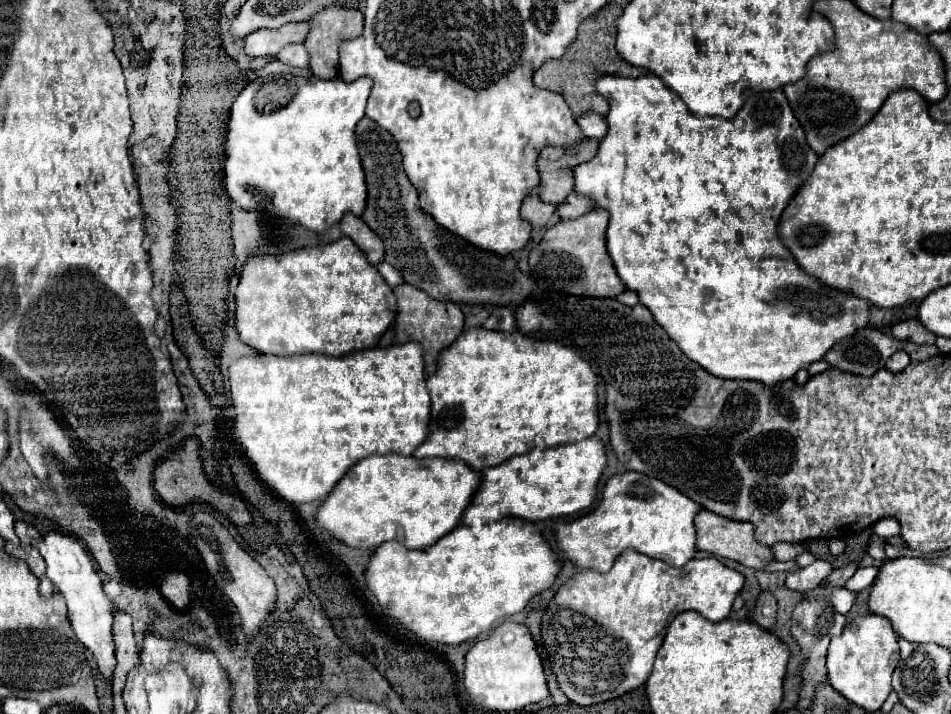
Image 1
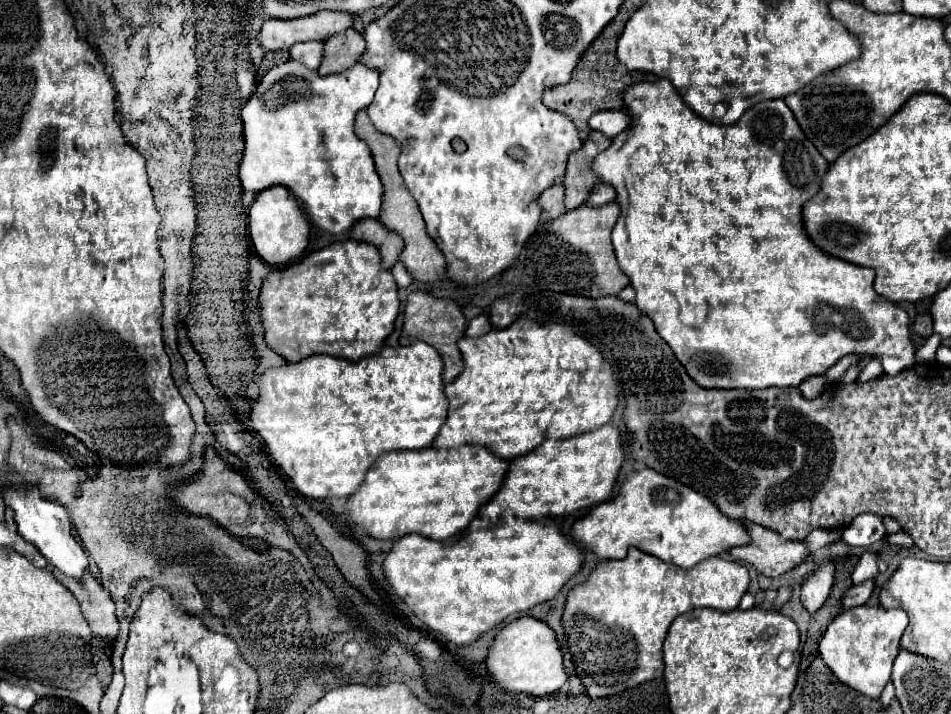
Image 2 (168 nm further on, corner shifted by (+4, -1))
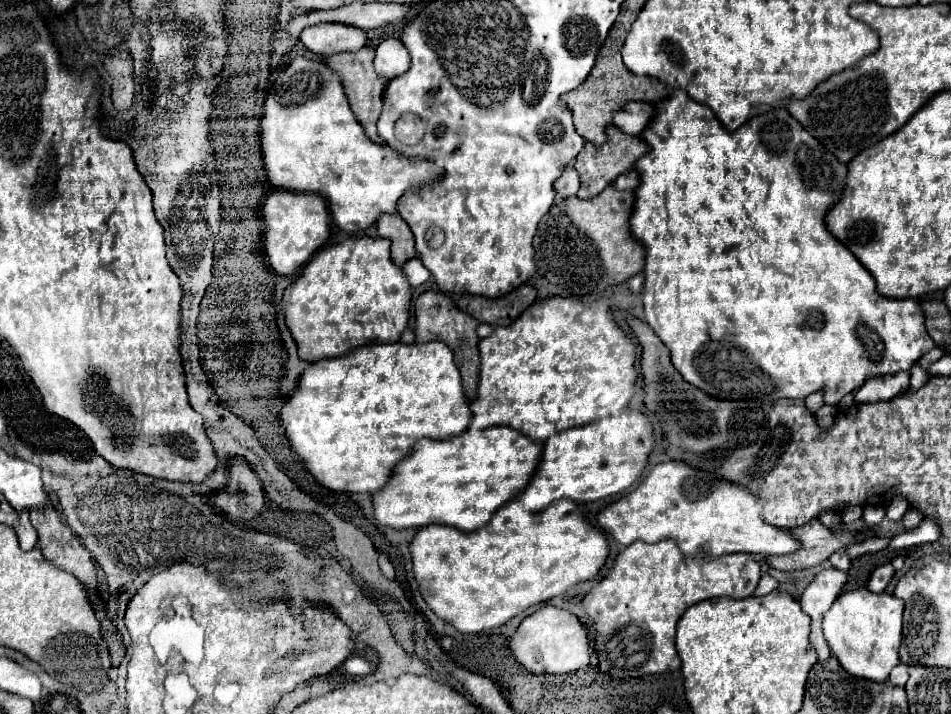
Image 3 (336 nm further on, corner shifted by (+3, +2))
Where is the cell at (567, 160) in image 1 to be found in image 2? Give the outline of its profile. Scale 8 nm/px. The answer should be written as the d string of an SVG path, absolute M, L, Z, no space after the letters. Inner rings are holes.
M591 131L589 137L583 141L583 147L569 157L569 165L563 177L567 211L577 209L597 183L597 177L591 171L591 163L601 151L609 147L609 143L611 141L605 135L601 135L599 131Z

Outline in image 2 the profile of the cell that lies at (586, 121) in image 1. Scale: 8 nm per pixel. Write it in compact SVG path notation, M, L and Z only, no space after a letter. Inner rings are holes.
M601 111L589 119L589 127L601 131L605 137L615 137L627 127L627 113L625 111Z

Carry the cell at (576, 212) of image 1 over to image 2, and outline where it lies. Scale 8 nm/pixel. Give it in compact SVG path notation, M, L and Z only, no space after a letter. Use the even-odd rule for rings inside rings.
M597 183L597 185L591 189L589 197L585 199L585 205L587 205L587 207L601 207L601 205L607 205L607 203L611 203L611 201L615 201L615 191L613 191L613 187L607 185L607 183Z

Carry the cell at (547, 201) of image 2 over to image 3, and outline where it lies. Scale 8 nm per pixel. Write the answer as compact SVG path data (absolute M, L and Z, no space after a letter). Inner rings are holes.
M566 166L564 172L562 172L562 176L556 180L554 188L556 188L556 192L558 192L560 196L564 196L564 198L576 196L576 192L578 192L578 188L580 188L580 176L578 176L578 172L576 172L572 166Z

